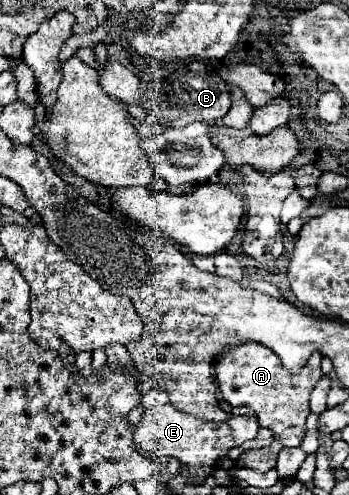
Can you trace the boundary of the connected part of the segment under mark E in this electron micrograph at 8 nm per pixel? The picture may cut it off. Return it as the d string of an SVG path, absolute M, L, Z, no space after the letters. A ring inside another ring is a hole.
M171 402L163 406L153 406L143 412L141 422L135 430L135 442L155 458L177 458L189 470L189 476L205 478L215 472L215 460L227 456L227 450L253 440L259 432L259 422L255 416L231 416L225 422L203 420L199 416L177 410ZM139 434L139 440L137 440Z

